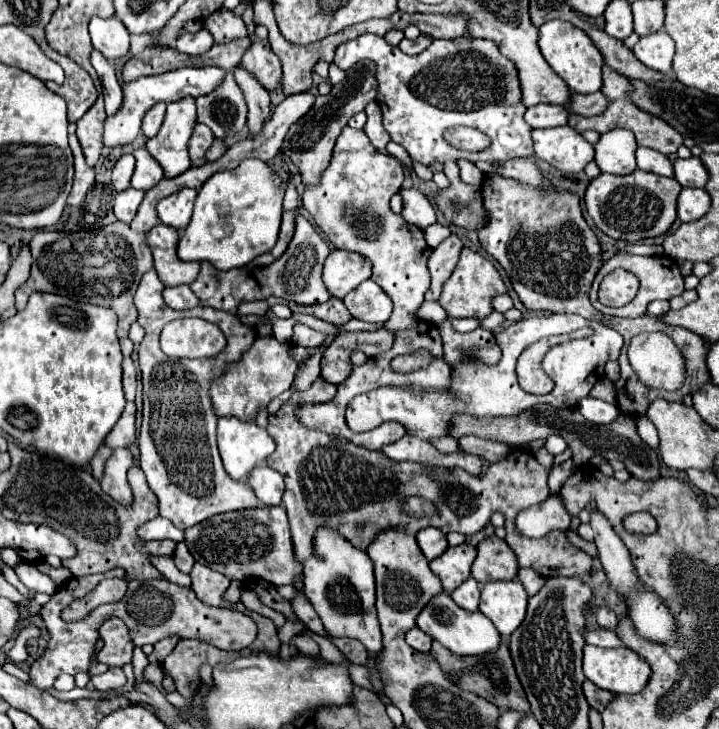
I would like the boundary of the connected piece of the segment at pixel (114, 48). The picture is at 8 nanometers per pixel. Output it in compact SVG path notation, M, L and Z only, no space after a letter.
M92 18L90 20L90 36L92 44L98 52L102 52L108 60L116 60L128 54L130 50L130 34L118 18Z

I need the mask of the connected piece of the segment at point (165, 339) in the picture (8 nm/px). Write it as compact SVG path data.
M200 318L174 320L164 326L160 347L174 358L202 358L216 356L226 346L222 330Z

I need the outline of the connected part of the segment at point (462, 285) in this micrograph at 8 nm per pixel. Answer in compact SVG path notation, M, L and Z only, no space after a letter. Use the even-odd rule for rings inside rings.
M462 248L460 260L456 264L456 270L452 276L446 280L442 296L440 296L440 306L448 312L452 318L486 318L492 312L490 300L498 294L506 294L506 284L502 282L498 270L494 264L484 258L478 252L472 252L470 248Z

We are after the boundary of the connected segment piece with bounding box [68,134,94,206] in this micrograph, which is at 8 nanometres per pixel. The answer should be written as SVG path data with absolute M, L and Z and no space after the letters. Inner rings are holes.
M70 134L68 142L74 156L74 166L76 166L76 176L74 176L74 186L70 190L70 196L68 196L68 206L80 206L86 192L94 184L94 168L86 164L86 158L82 154L76 134Z

